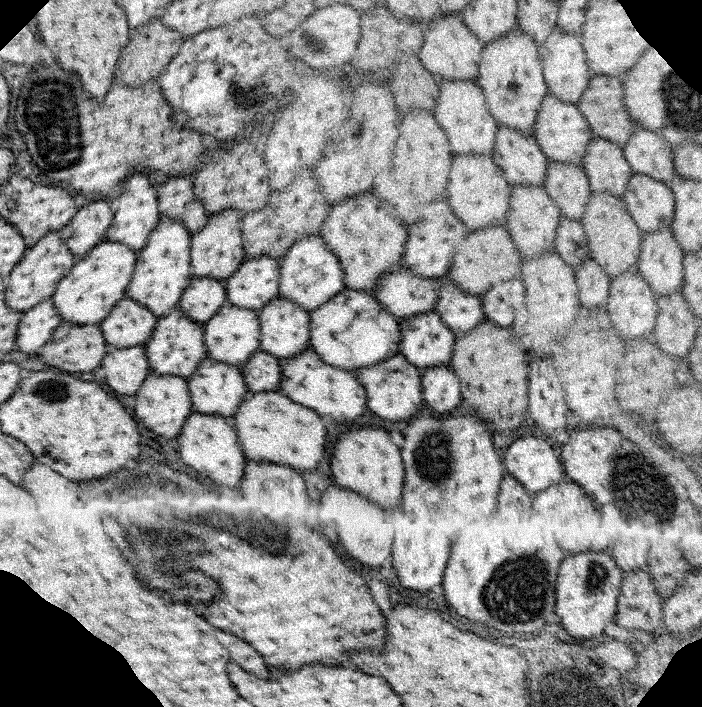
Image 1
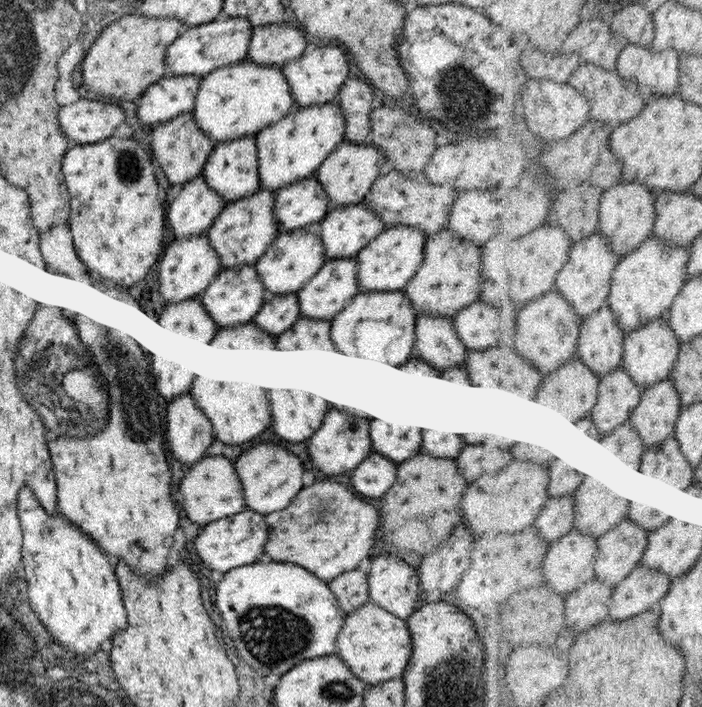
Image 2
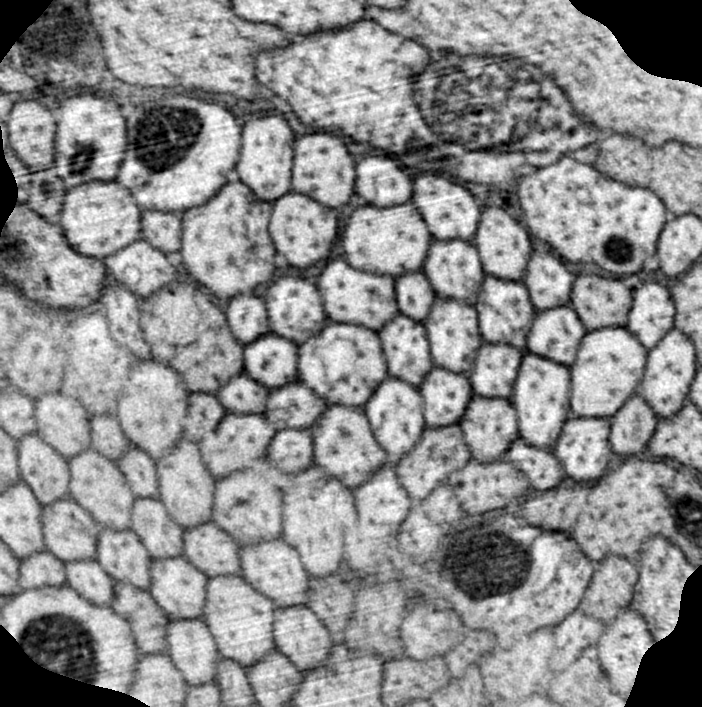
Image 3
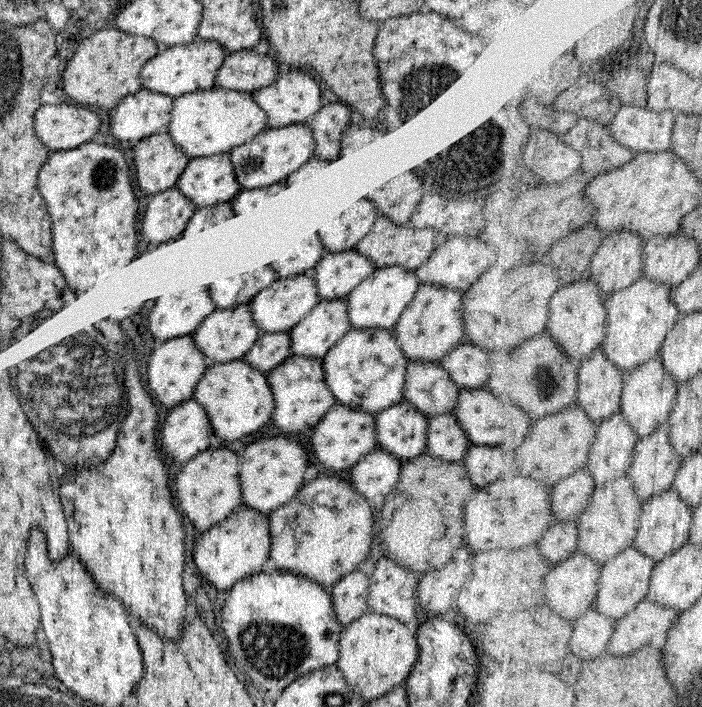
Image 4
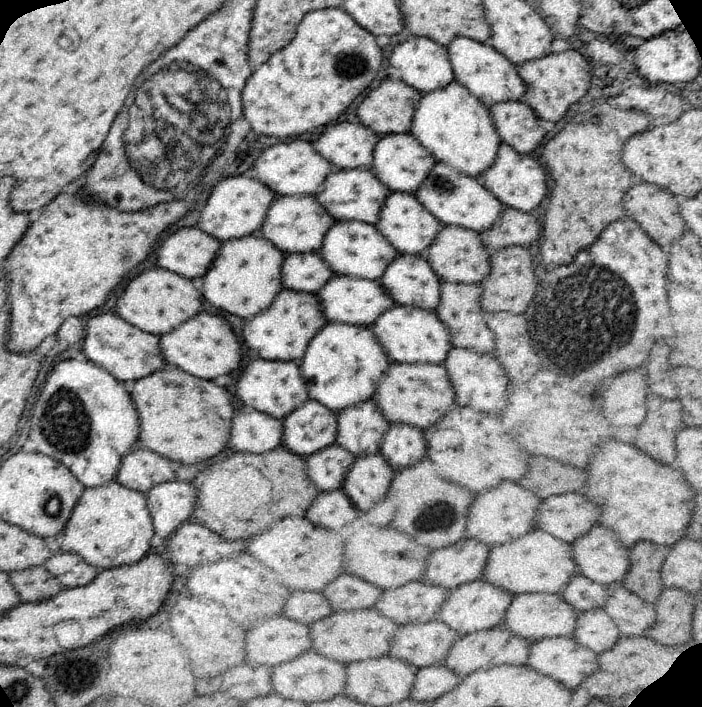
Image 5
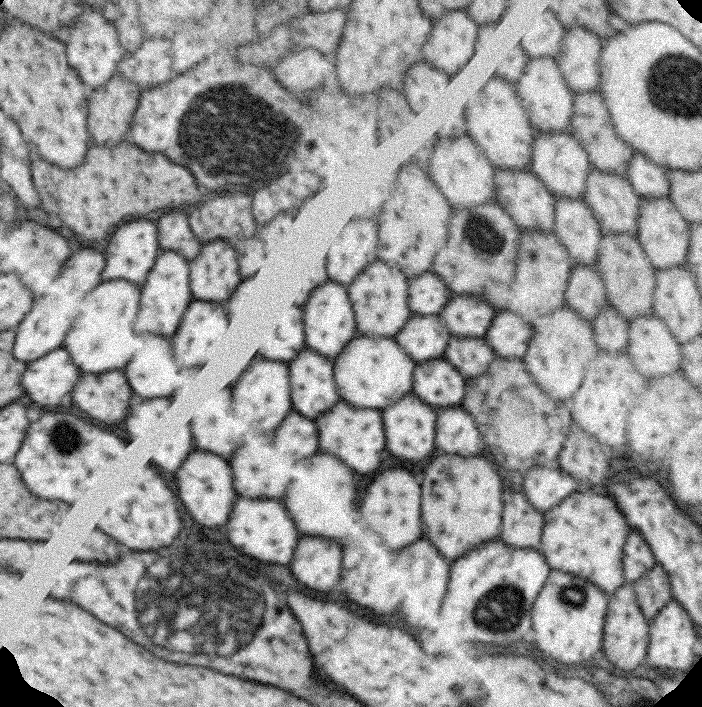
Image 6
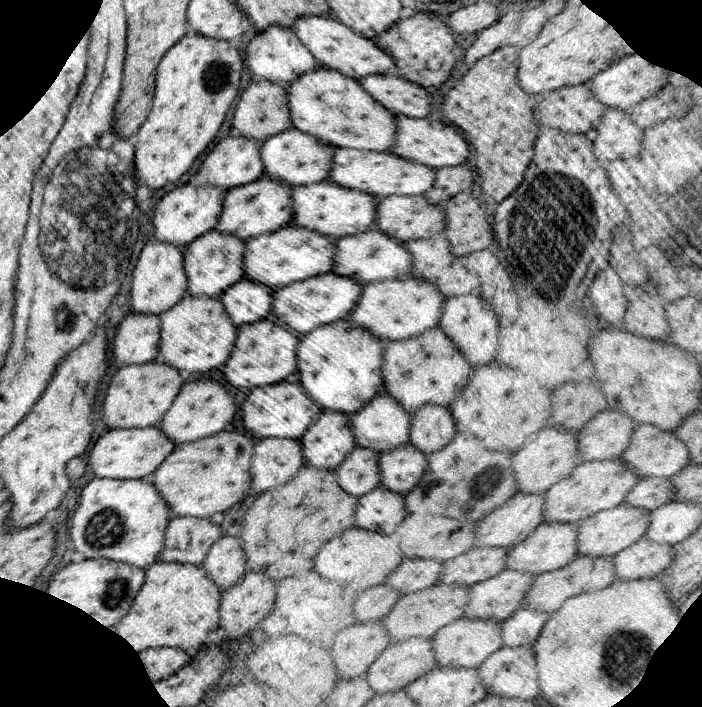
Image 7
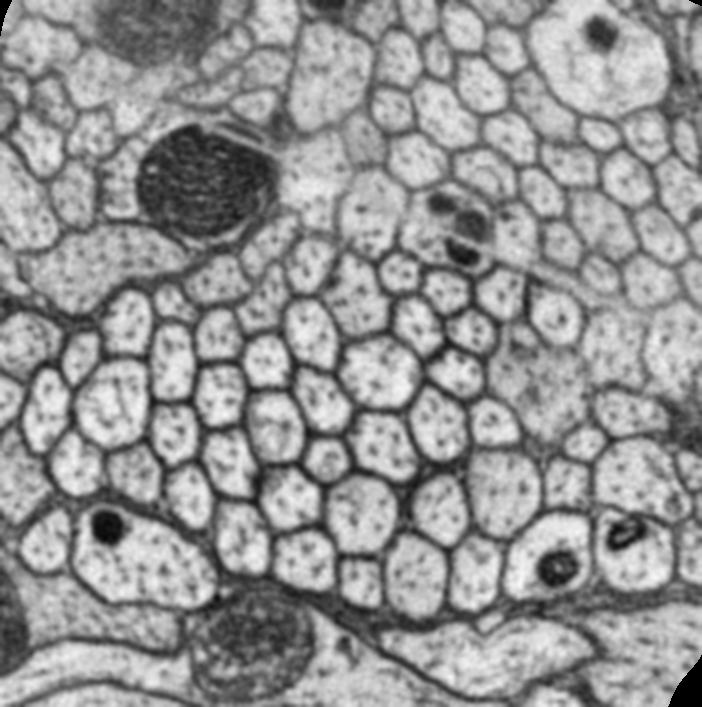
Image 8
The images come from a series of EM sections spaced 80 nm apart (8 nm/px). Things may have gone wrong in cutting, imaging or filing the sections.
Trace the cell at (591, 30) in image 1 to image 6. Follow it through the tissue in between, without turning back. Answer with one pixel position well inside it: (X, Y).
(579, 56)

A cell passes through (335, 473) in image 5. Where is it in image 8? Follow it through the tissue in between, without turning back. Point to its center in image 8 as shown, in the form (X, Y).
(473, 333)

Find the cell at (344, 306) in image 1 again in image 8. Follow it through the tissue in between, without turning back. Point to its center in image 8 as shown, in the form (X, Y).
(385, 373)

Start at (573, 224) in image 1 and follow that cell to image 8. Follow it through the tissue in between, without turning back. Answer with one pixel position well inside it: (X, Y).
(564, 247)

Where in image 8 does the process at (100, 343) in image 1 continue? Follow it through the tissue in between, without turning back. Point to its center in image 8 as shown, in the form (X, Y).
(136, 474)

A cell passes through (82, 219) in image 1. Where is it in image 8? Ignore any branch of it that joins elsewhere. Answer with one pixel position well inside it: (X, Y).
(83, 352)

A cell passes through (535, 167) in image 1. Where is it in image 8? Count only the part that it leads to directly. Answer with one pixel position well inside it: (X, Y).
(482, 166)

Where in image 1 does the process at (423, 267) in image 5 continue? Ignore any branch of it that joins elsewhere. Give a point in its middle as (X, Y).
(251, 287)

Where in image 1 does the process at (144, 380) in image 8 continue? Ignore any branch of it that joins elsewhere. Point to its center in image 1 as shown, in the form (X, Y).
(94, 287)

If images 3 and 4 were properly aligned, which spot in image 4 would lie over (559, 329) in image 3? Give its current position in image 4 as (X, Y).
(206, 173)

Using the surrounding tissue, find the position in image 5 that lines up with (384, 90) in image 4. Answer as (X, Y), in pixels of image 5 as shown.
(581, 257)

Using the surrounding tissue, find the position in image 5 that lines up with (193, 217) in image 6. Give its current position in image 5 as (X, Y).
(514, 251)

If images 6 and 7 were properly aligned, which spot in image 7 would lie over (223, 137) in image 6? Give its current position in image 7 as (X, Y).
(550, 216)

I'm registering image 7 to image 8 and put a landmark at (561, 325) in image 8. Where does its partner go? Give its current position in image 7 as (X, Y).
(330, 560)

